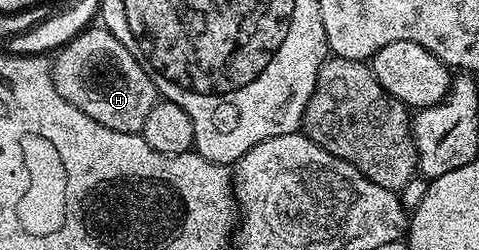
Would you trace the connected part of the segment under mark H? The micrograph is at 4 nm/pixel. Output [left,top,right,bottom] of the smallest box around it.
[51,26,157,133]

